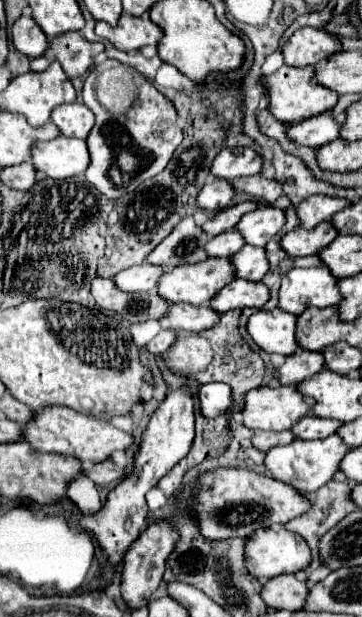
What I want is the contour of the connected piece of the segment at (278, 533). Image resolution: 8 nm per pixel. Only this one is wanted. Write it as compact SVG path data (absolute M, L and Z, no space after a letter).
M284 527L258 529L256 535L250 537L246 543L246 569L262 581L268 581L284 573L304 571L308 565L310 565L310 547L306 547L306 541L300 535L294 535L292 531L286 531Z

